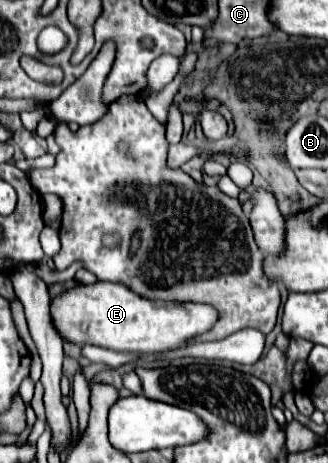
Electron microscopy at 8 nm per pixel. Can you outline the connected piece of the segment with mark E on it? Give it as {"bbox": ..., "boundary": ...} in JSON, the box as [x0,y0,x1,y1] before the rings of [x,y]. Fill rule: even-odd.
{"bbox":[51,282,217,352],"boundary":[[[113,282],[77,284],[57,294],[51,302],[51,320],[61,338],[73,344],[93,344],[115,352],[169,352],[183,346],[189,338],[207,332],[217,312],[205,304],[179,304],[145,300],[129,288]]]}

